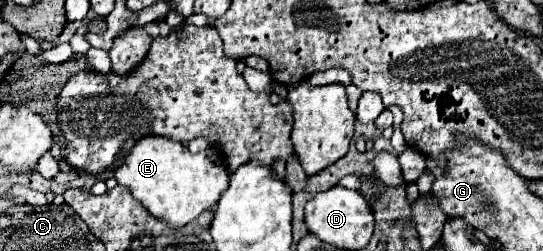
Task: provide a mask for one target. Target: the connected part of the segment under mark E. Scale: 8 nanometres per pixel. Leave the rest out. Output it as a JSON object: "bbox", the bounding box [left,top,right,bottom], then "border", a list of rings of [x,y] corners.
{"bbox":[114,136,230,228],"border":[[[160,136],[142,138],[116,168],[114,178],[120,186],[126,186],[152,216],[158,216],[158,220],[170,228],[182,228],[204,210],[214,208],[230,180],[224,166],[210,162],[204,152],[190,154],[184,144]]]}

